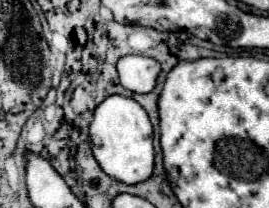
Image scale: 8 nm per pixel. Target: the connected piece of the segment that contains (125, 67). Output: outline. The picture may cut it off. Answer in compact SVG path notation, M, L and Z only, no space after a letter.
M127 55L119 59L117 71L121 85L131 93L151 93L157 85L161 65L145 55Z

